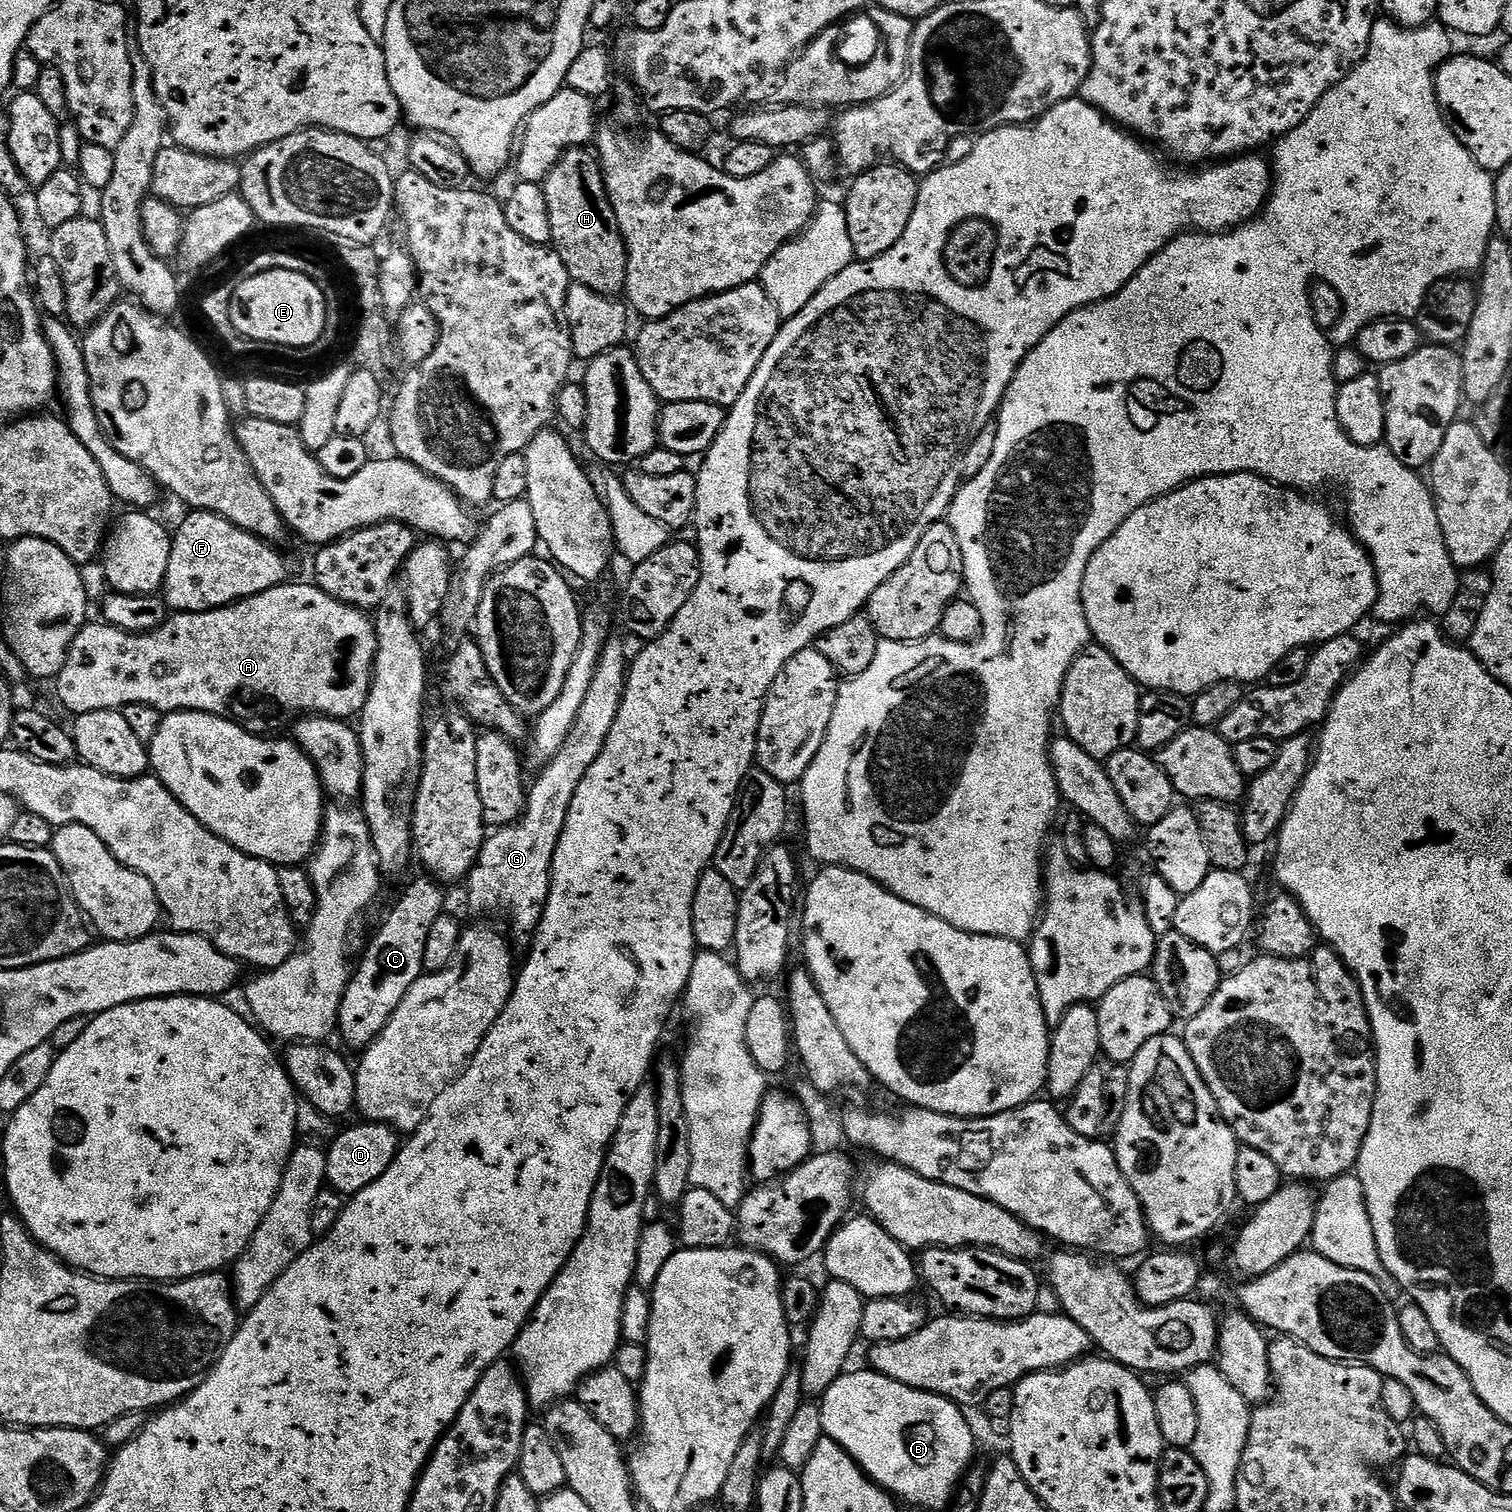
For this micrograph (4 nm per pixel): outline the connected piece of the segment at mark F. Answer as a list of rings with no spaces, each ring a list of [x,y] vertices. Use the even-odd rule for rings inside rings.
[[[192,510],[187,514],[171,533],[172,549],[162,587],[163,603],[173,613],[212,612],[285,583],[288,568],[272,553],[271,543],[251,536],[213,512]]]

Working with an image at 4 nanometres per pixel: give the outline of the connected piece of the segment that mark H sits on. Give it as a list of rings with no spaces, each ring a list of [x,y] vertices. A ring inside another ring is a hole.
[[[571,148],[569,152],[564,152],[560,161],[552,167],[550,174],[544,179],[542,187],[552,235],[550,244],[558,254],[558,258],[562,258],[562,266],[566,266],[569,281],[586,286],[600,296],[615,297],[624,291],[628,256],[624,253],[624,240],[620,237],[616,215],[612,203],[608,200],[604,173],[600,171],[597,157],[589,152],[584,148]]]

